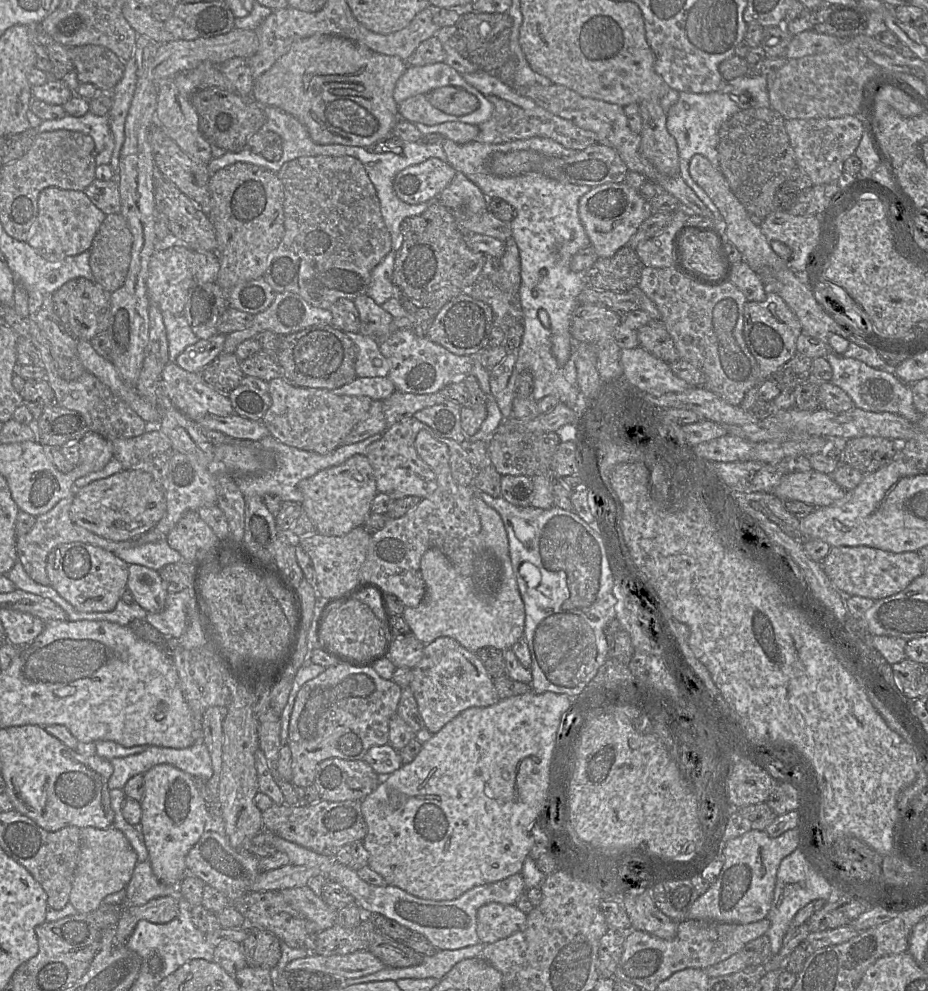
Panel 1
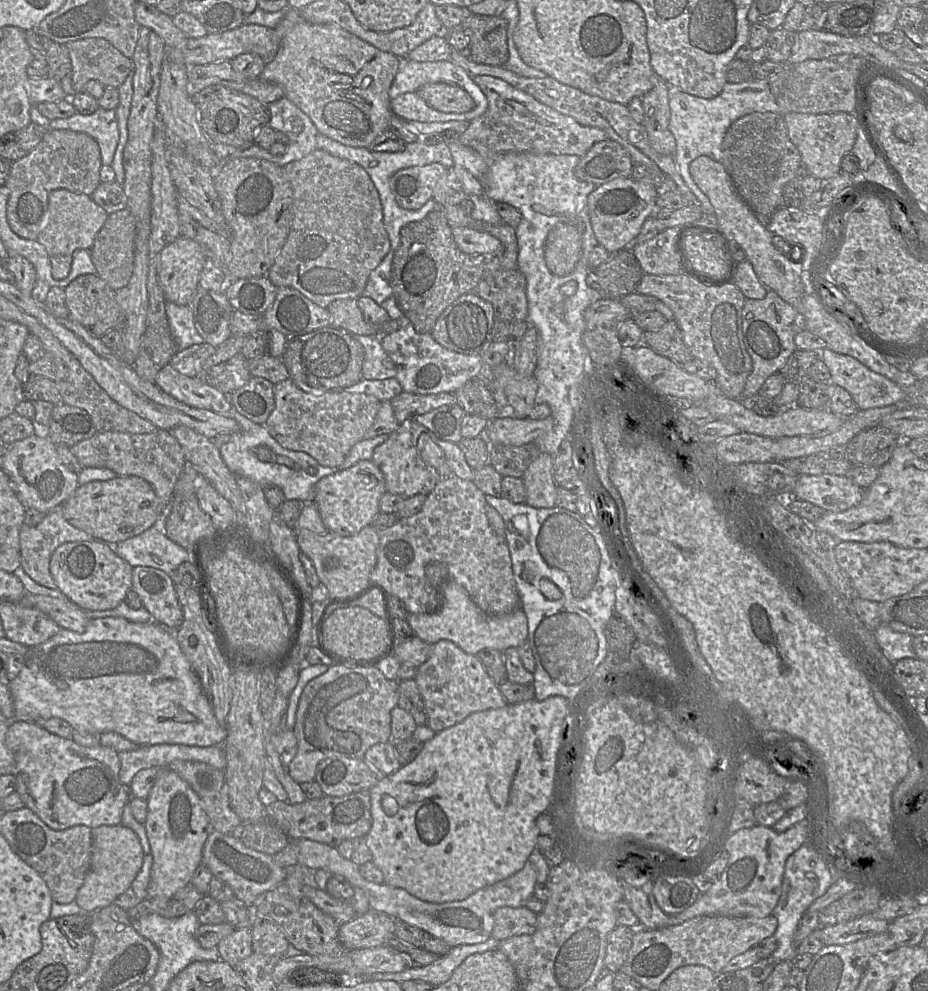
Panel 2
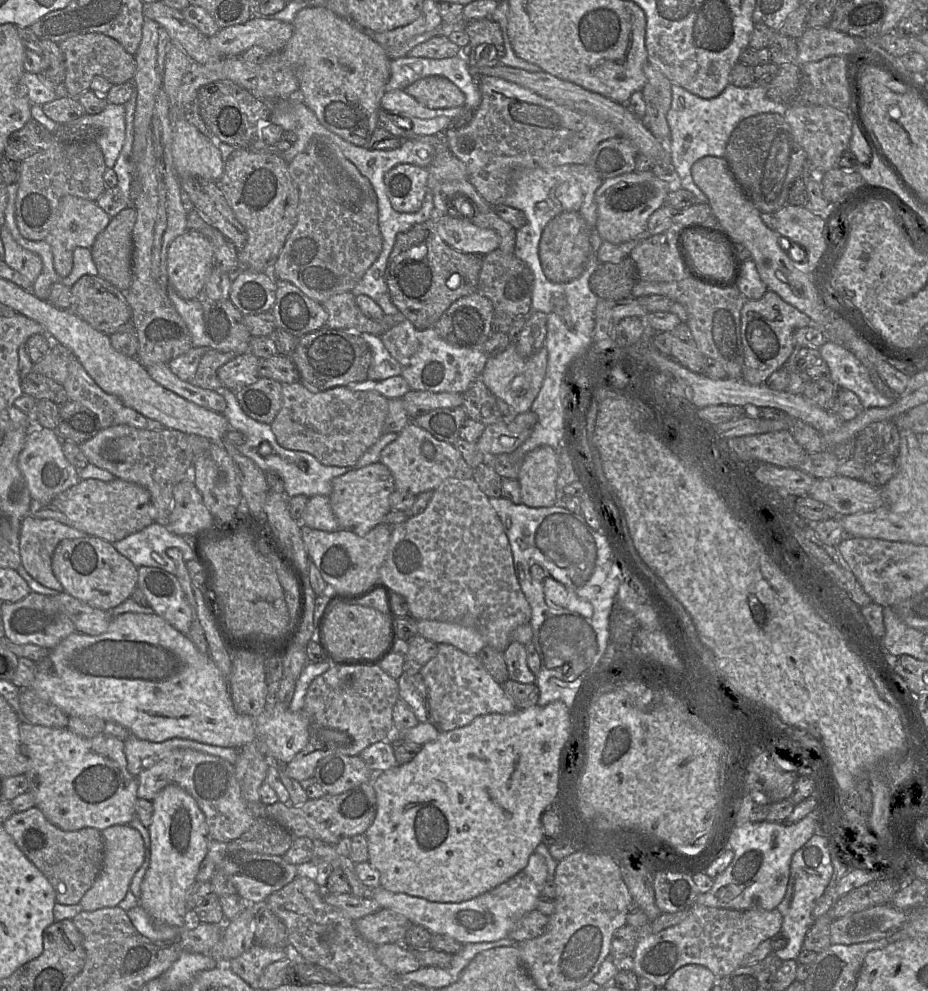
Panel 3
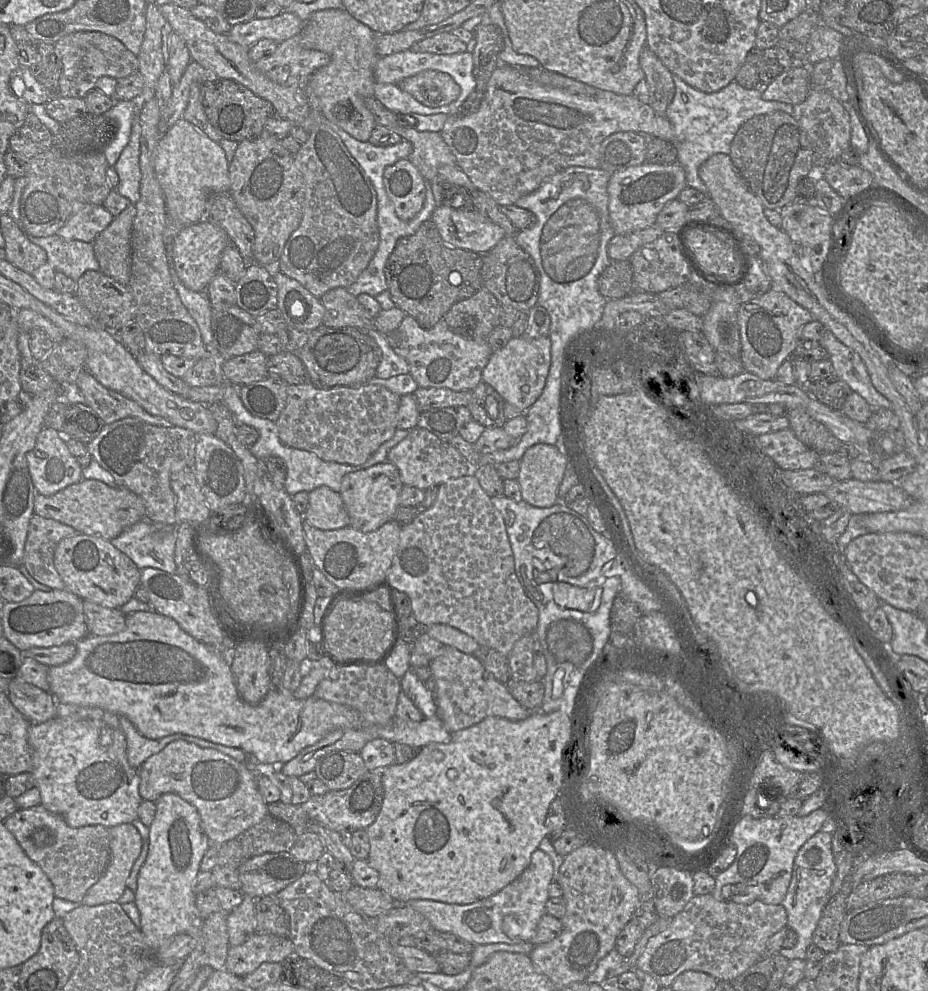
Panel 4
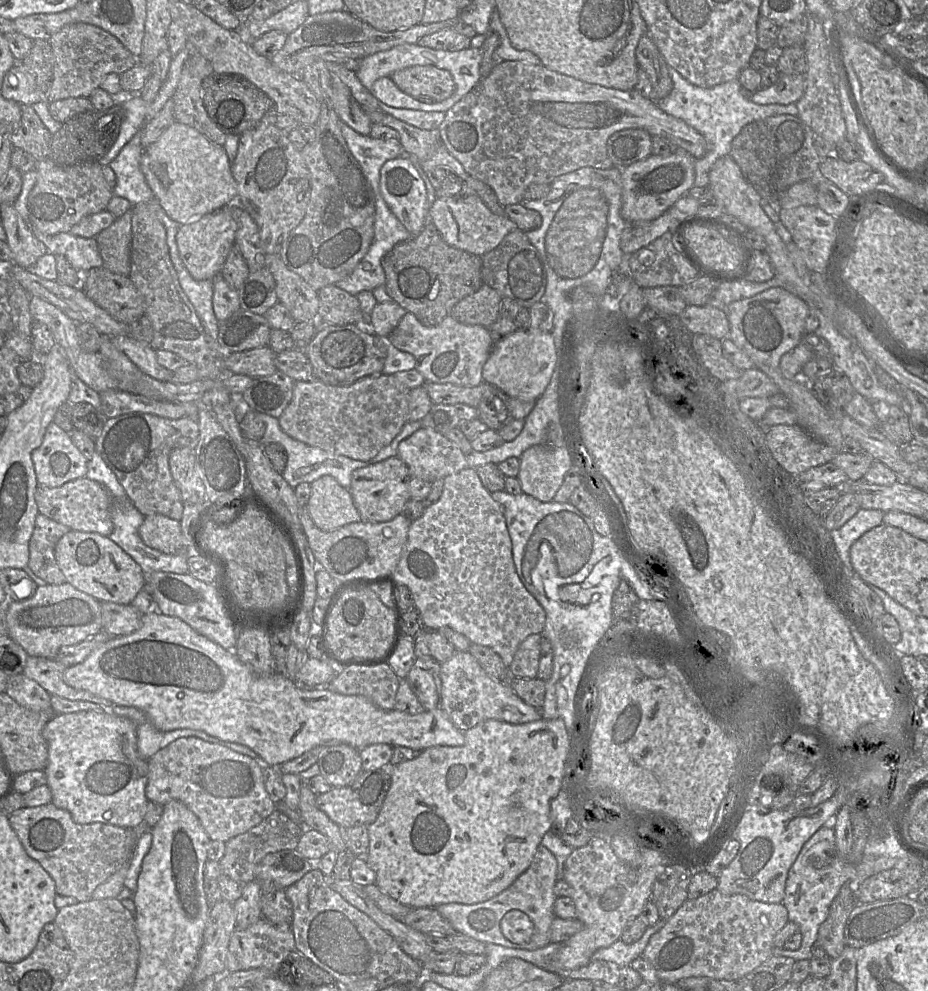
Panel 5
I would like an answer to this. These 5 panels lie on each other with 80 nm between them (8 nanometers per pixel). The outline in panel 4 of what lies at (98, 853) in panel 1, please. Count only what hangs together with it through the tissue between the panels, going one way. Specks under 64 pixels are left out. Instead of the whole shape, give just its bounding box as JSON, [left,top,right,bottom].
[82,824,143,906]

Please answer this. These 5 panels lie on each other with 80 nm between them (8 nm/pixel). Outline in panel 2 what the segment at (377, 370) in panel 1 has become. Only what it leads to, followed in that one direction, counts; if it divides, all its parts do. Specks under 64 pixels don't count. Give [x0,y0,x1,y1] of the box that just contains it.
[354,335,396,380]

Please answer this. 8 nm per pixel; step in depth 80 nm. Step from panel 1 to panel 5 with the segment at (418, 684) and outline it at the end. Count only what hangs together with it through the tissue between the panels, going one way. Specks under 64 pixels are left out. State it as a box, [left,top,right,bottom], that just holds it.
[440,651,542,732]

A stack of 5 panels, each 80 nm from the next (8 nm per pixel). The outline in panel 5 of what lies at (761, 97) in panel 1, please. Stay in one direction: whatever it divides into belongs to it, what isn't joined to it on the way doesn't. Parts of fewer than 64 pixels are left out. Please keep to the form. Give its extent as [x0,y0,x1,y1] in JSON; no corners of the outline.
[657,66,798,187]

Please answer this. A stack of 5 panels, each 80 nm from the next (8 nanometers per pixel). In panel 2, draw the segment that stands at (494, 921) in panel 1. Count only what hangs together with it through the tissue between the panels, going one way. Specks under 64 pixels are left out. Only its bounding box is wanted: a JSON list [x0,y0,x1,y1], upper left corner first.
[491,907,537,941]

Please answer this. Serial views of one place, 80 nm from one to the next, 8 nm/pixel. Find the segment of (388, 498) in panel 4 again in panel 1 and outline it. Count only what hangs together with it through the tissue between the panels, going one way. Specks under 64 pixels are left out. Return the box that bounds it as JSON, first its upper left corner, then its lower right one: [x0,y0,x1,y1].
[298,455,378,537]

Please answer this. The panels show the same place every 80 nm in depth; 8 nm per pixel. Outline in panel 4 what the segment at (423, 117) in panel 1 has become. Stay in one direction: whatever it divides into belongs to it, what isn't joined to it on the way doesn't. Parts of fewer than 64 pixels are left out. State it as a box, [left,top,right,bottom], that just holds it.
[374,84,461,115]

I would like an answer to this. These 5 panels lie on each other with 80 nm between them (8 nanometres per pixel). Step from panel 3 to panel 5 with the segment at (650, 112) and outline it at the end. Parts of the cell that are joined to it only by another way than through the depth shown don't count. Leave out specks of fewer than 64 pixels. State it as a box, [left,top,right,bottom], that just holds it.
[635,34,673,104]

